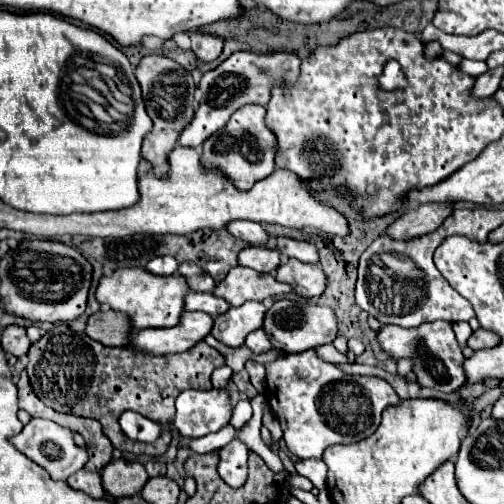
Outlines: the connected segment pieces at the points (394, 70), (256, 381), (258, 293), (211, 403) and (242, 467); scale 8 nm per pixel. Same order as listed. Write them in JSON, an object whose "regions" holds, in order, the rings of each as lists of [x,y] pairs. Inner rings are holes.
{"regions":[[[[388,62],[388,66],[384,66],[384,74],[378,80],[382,90],[396,90],[404,84],[404,70],[398,62]]],[[[246,362],[246,370],[248,370],[248,374],[250,374],[250,380],[252,380],[252,384],[254,384],[254,388],[258,390],[258,392],[264,392],[264,378],[266,378],[266,370],[264,370],[264,366],[262,364],[256,364],[256,362]]],[[[236,266],[228,272],[228,276],[224,278],[224,282],[216,284],[214,294],[218,294],[220,298],[224,298],[226,302],[230,302],[232,306],[240,306],[248,300],[266,300],[270,296],[278,296],[278,294],[288,294],[292,292],[292,288],[284,282],[278,282],[274,276],[270,274],[260,274],[252,268],[244,268],[244,266]]],[[[224,388],[184,390],[176,398],[174,426],[186,438],[202,438],[228,426],[230,414],[230,394]]],[[[238,438],[228,442],[220,450],[218,474],[228,486],[232,486],[232,488],[244,486],[244,482],[248,478],[248,452],[250,452],[250,448],[244,442],[240,442]]]]}

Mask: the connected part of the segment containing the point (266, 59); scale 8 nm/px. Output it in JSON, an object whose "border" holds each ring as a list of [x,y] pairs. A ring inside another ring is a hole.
{"border":[[[234,52],[228,60],[224,60],[218,68],[206,72],[200,82],[200,90],[204,92],[192,122],[180,132],[178,144],[186,148],[198,148],[206,138],[210,138],[216,130],[224,128],[232,112],[242,108],[244,104],[268,104],[270,88],[274,80],[296,80],[300,68],[300,58],[290,52],[280,54],[254,54],[254,52]]]}

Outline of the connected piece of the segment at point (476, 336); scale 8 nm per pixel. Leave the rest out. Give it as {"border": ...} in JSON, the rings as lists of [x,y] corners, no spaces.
{"border":[[[478,328],[478,330],[470,336],[468,346],[470,346],[472,350],[482,350],[482,348],[492,348],[492,346],[496,346],[496,344],[500,344],[500,342],[502,342],[502,340],[500,340],[494,332],[484,330],[484,328]]]}

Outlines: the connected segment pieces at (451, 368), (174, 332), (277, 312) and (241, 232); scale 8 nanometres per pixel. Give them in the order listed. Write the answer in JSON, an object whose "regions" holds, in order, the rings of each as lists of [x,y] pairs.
{"regions":[[[[426,322],[424,326],[418,326],[416,330],[404,330],[400,326],[382,326],[378,332],[378,342],[386,354],[390,354],[394,360],[400,358],[412,358],[414,372],[418,374],[418,384],[426,388],[434,388],[446,394],[456,392],[466,384],[464,374],[464,356],[460,352],[460,346],[456,342],[454,330],[450,322]]],[[[184,312],[180,318],[180,324],[174,328],[152,328],[152,330],[138,330],[132,332],[130,346],[136,346],[142,352],[148,354],[172,354],[172,352],[184,352],[202,342],[214,326],[214,318],[204,314],[204,312]]],[[[284,298],[284,300],[276,300],[272,308],[266,312],[264,330],[274,348],[292,354],[292,352],[304,352],[322,344],[332,344],[334,338],[338,336],[338,322],[336,322],[334,310],[328,306],[318,306],[314,302],[310,304],[292,302]]],[[[234,220],[226,224],[226,230],[240,240],[252,242],[252,244],[262,244],[268,246],[268,238],[264,238],[264,228],[258,222],[250,222],[250,220]]]]}

